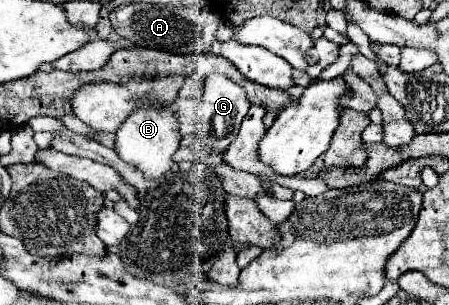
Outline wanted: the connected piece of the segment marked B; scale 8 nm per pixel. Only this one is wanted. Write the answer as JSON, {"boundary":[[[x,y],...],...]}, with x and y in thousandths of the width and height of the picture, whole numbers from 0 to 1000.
{"boundary":[[[318,344],[314,357],[301,357],[274,397],[274,410],[256,430],[252,489],[269,515],[269,528],[310,554],[318,567],[318,580],[354,587],[394,554],[394,541],[385,528],[385,502],[399,489],[399,456],[403,456],[403,443],[394,430],[394,390],[385,384],[381,364],[372,364],[363,351]]]}

